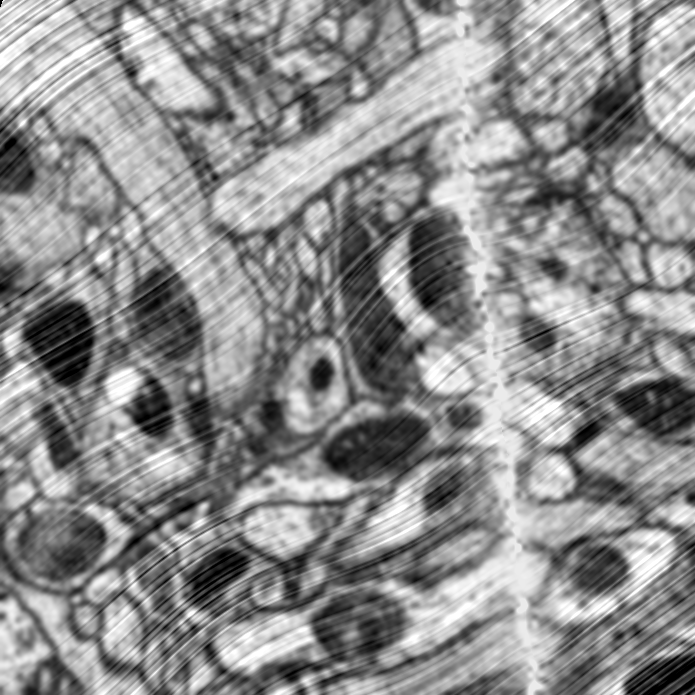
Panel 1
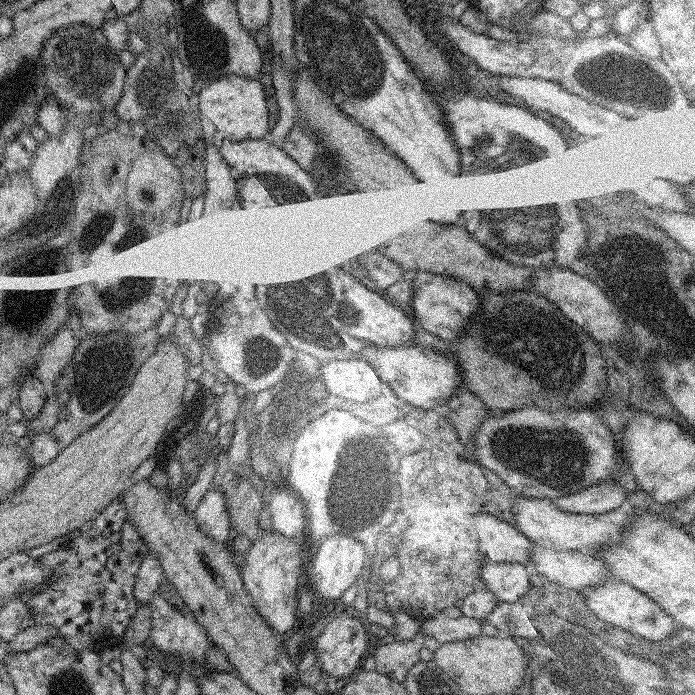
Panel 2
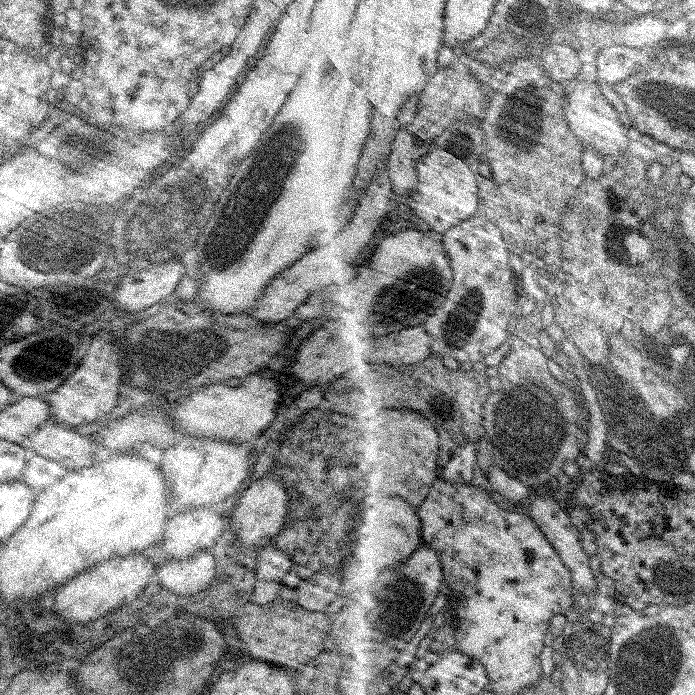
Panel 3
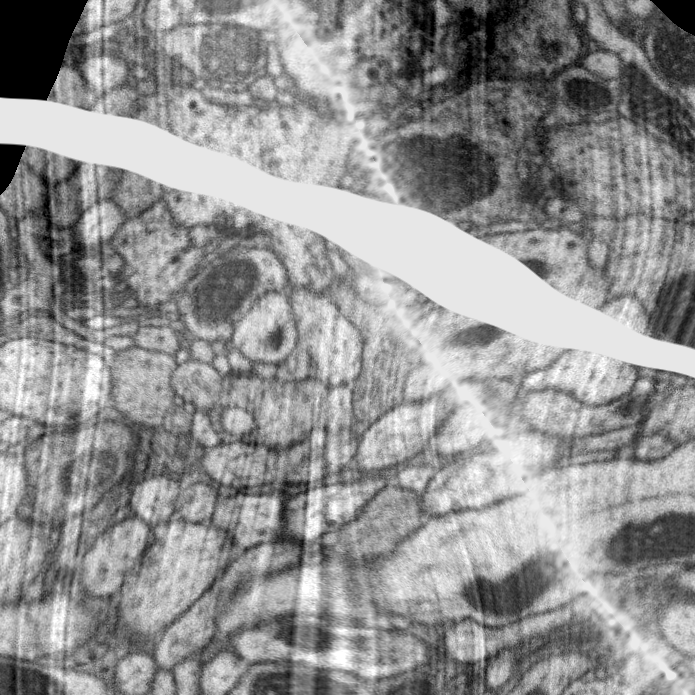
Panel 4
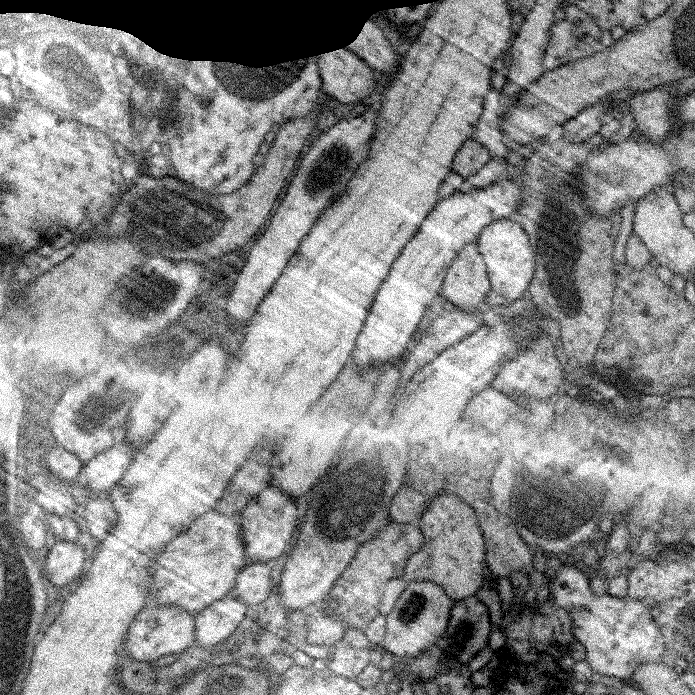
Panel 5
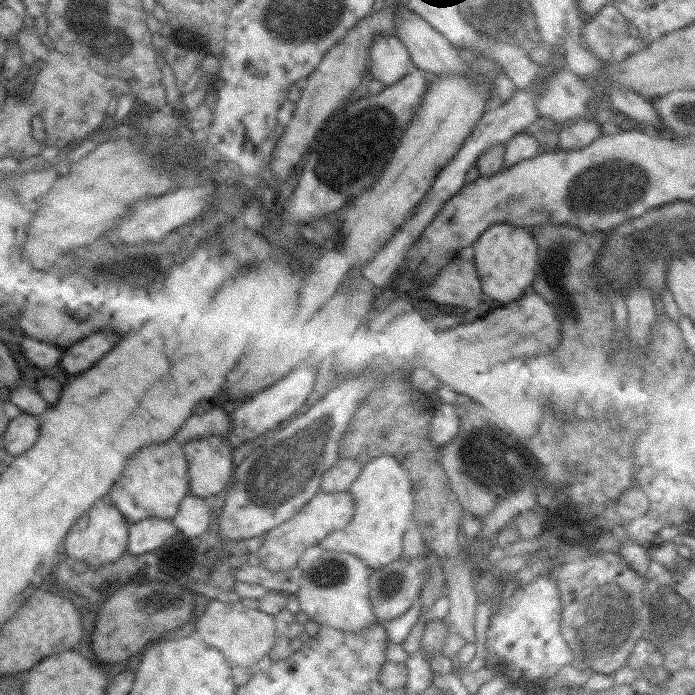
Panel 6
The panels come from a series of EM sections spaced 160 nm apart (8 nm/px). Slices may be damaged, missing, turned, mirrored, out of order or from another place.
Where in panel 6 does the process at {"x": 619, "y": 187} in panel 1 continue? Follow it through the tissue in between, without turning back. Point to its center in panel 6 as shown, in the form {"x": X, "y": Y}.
{"x": 243, "y": 634}

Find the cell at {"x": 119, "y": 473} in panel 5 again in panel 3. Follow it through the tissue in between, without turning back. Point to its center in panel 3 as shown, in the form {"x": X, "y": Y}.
{"x": 13, "y": 424}

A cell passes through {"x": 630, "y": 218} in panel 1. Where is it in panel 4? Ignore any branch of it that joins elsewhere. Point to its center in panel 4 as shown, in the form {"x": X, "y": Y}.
{"x": 197, "y": 384}

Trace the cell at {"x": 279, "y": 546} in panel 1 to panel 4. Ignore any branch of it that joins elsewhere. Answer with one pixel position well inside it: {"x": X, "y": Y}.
{"x": 583, "y": 367}

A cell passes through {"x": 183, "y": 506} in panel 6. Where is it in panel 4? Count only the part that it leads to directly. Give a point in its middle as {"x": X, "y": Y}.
{"x": 197, "y": 503}

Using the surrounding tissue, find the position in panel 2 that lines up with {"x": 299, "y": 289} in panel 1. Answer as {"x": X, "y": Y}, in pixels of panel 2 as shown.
{"x": 226, "y": 416}

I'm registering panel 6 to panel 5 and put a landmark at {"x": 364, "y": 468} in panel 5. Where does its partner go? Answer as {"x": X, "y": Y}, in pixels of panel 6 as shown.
{"x": 286, "y": 448}

